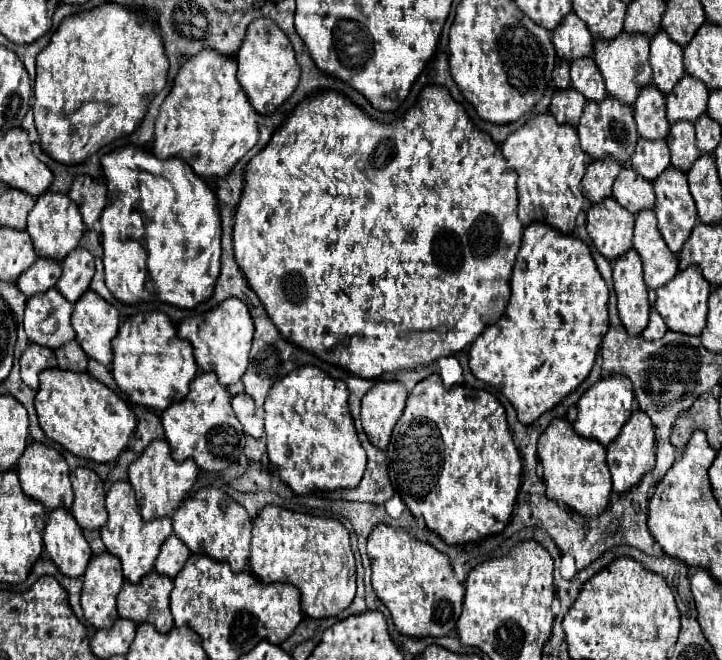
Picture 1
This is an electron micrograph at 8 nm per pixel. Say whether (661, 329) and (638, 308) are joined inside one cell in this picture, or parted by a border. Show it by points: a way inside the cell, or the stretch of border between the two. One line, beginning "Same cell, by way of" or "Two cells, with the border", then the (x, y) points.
Two cells, with the border (642, 336), (642, 332), (647, 328), (647, 325), (649, 324), (650, 312), (653, 307)

